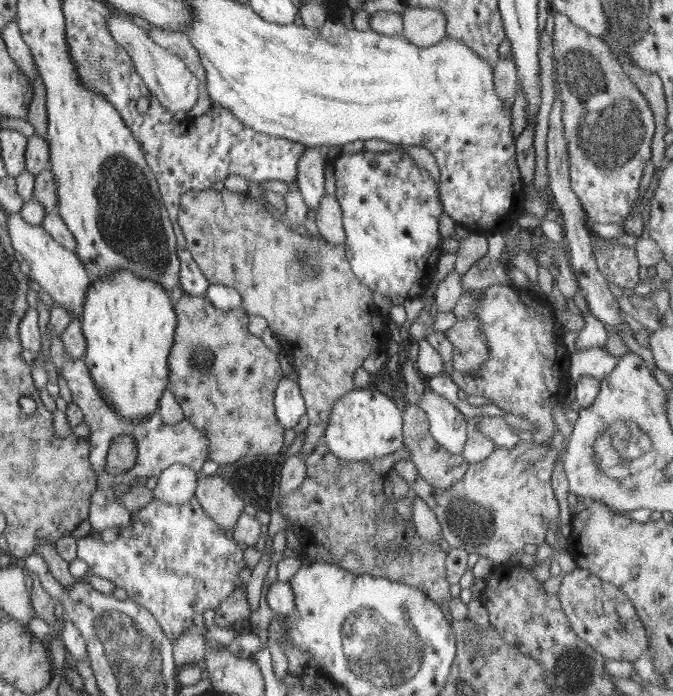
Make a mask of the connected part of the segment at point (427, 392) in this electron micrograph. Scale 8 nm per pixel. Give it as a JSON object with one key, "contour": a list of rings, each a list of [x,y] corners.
{"contour":[[[430,387],[424,389],[417,405],[427,414],[435,441],[452,456],[462,454],[469,433],[466,417]]]}

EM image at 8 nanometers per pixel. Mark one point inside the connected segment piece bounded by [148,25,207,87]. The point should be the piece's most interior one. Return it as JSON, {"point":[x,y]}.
{"point":[178,42]}

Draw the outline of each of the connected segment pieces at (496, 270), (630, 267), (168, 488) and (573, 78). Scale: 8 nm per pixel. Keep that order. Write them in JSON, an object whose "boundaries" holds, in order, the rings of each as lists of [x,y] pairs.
{"boundaries":[[[[502,234],[491,235],[487,243],[487,253],[461,276],[464,291],[485,289],[497,284],[514,285],[508,278],[509,268],[503,258],[506,243]]],[[[598,236],[594,237],[593,244],[598,270],[607,282],[622,289],[634,289],[642,271],[636,248],[627,248]]],[[[177,462],[159,474],[153,498],[168,504],[186,504],[195,496],[198,479],[189,466]]],[[[556,13],[553,34],[554,68],[558,73],[558,86],[562,88],[564,137],[567,138],[569,157],[569,180],[571,189],[578,197],[586,221],[600,224],[614,224],[629,216],[638,198],[640,180],[650,161],[655,121],[652,110],[642,94],[637,90],[627,70],[617,60],[605,38],[588,34],[587,30],[576,26],[571,18]]]]}

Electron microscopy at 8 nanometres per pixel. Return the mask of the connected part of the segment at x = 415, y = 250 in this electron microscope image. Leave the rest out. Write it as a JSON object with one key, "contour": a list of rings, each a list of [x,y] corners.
{"contour":[[[361,151],[352,155],[340,154],[333,162],[336,197],[341,206],[345,253],[353,273],[370,289],[394,299],[422,298],[431,282],[436,282],[440,258],[444,258],[444,201],[441,198],[440,178],[432,170],[418,168],[406,151],[374,153]]]}

